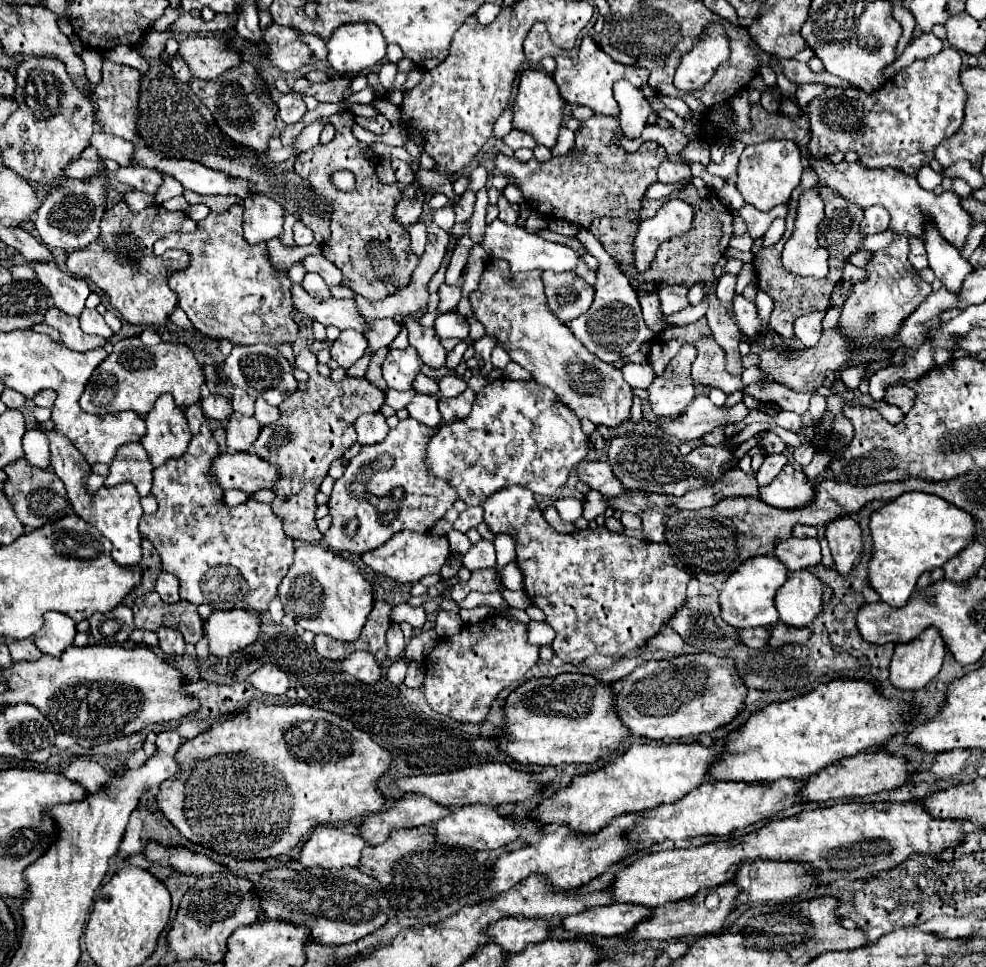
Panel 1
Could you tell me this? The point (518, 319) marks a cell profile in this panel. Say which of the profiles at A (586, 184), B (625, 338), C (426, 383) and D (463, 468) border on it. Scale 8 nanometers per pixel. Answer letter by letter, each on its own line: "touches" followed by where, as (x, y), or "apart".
A: apart
B: touches (586, 347)
C: apart
D: touches (558, 397)

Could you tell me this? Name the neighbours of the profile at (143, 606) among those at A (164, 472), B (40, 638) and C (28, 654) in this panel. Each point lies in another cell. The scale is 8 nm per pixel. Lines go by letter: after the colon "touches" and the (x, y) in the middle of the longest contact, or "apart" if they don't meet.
A: touches (190, 601)
B: apart
C: apart

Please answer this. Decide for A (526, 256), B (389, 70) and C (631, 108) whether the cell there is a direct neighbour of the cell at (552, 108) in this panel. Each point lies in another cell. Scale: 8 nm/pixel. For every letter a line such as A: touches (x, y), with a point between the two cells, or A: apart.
A: apart
B: apart
C: apart

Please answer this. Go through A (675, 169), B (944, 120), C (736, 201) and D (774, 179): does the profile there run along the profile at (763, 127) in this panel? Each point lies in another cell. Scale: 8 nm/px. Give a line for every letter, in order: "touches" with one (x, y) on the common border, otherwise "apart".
A: apart
B: touches (808, 131)
C: apart
D: touches (780, 139)

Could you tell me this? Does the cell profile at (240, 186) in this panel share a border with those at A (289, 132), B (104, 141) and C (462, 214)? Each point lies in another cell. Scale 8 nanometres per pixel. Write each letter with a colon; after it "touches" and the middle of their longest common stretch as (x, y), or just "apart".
A: apart
B: touches (133, 155)
C: apart

